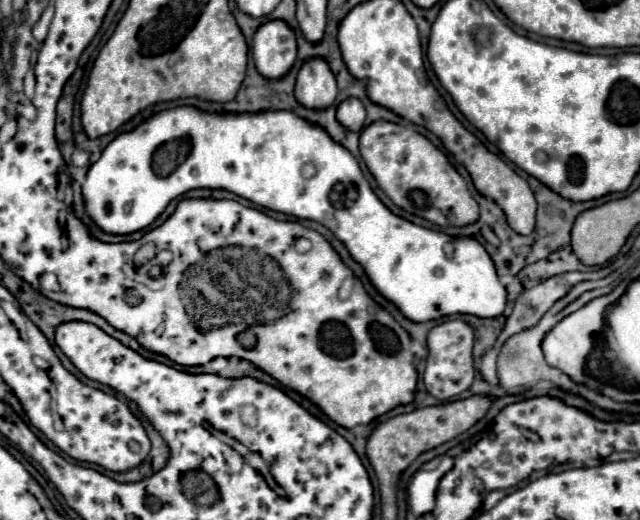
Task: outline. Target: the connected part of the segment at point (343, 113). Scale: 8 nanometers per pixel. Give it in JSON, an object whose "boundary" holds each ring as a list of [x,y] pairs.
{"boundary":[[[348,98],[344,100],[338,110],[336,110],[336,118],[338,122],[350,130],[350,132],[360,132],[364,128],[364,120],[366,120],[366,110],[362,106],[362,102],[358,98]]]}

